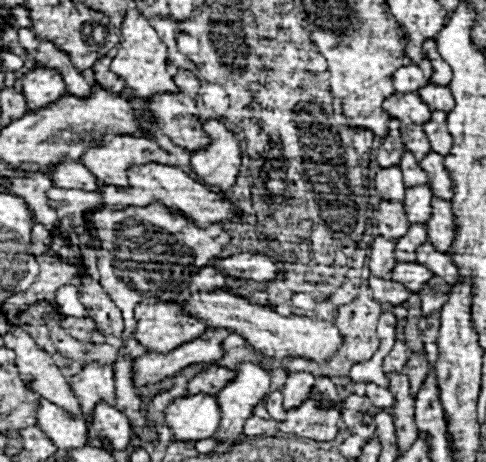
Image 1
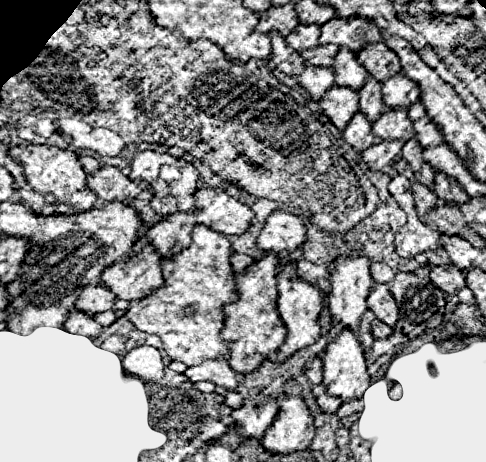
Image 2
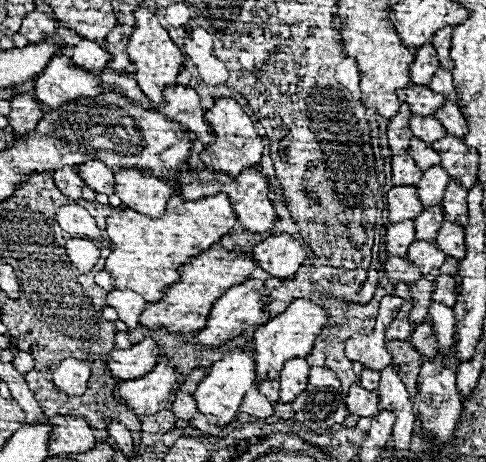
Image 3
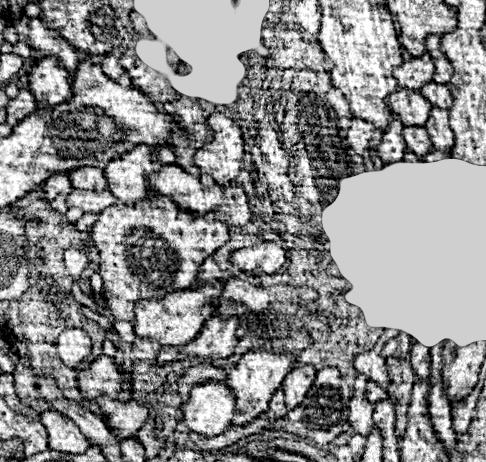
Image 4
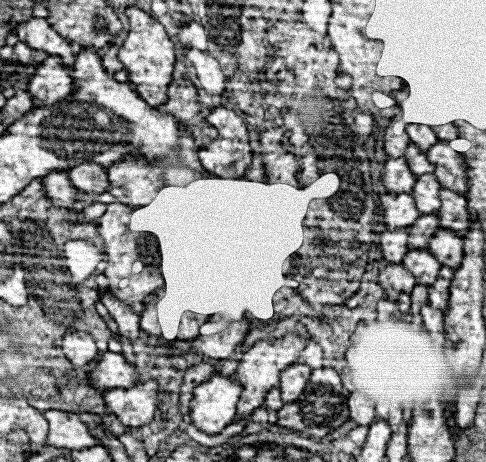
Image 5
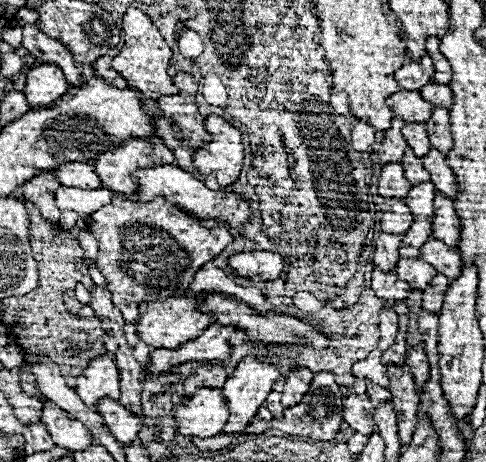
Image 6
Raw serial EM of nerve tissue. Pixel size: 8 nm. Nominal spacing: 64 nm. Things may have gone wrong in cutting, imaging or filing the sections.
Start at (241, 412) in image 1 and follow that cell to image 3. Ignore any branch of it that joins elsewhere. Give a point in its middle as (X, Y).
(292, 333)

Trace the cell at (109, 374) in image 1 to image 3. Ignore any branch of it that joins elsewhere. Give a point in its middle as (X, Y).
(132, 364)

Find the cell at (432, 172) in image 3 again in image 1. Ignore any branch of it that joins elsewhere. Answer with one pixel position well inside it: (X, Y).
(418, 201)

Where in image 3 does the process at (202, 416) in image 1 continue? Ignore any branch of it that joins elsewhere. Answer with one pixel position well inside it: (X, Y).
(218, 397)

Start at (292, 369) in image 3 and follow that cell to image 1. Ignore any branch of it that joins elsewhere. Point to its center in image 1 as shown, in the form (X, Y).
(299, 385)

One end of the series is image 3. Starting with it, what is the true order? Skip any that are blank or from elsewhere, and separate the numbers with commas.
3, 2, 5, 4, 6, 1

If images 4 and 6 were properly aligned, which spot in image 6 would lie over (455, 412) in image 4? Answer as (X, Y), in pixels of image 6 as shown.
(462, 409)

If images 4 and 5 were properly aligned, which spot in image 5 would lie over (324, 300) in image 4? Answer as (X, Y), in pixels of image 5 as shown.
(321, 309)

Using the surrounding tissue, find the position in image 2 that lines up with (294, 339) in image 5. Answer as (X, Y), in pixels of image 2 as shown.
(356, 275)

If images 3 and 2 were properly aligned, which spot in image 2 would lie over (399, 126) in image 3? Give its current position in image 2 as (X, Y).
(282, 50)

